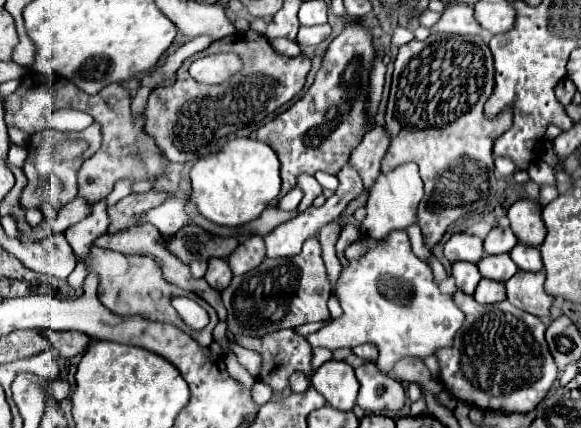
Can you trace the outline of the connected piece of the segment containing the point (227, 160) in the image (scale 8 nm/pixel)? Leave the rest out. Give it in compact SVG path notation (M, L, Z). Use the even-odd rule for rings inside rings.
M252 138L228 140L220 152L198 160L190 172L192 200L202 216L222 226L242 226L258 218L280 194L280 161L276 152Z

